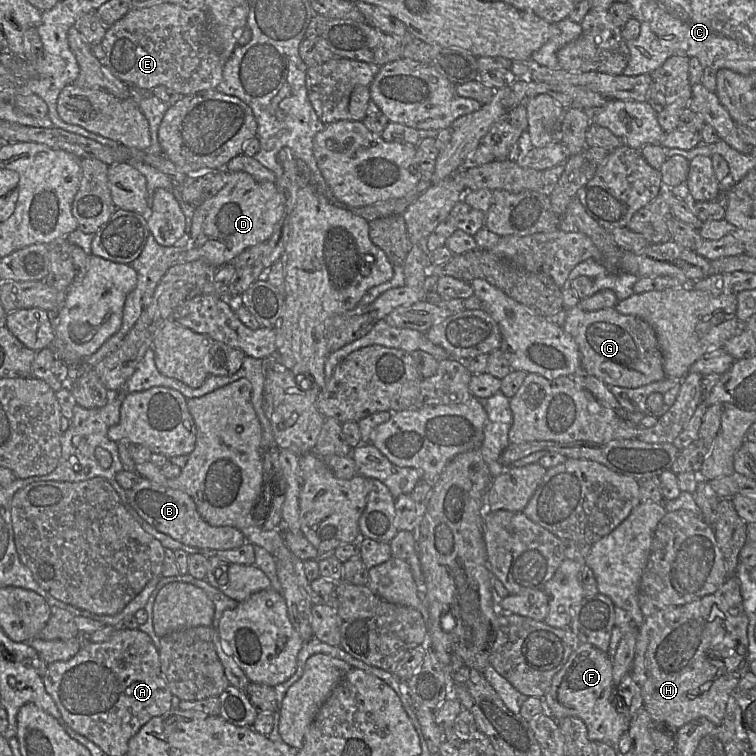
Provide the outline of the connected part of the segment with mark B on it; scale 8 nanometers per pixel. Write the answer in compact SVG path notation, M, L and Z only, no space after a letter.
M146 478L126 490L129 505L157 531L174 540L207 550L237 549L246 543L246 538L238 529L231 526L211 526L199 514L193 499L180 490L174 490L151 482Z

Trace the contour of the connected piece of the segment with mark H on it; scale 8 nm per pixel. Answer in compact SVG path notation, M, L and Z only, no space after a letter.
M736 574L729 575L713 594L684 605L667 607L645 617L638 628L631 675L641 689L643 707L652 721L675 730L699 718L722 725L730 694L743 675L750 671L747 628L748 617Z

